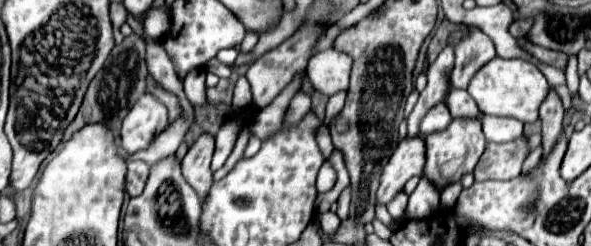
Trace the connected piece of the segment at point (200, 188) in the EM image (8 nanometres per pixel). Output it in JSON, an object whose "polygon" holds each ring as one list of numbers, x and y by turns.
{"polygon":[[203,132,181,162,185,180,191,182,201,200,207,196,209,186,213,182,213,172,209,170,213,152,215,152,215,136,211,132]]}

